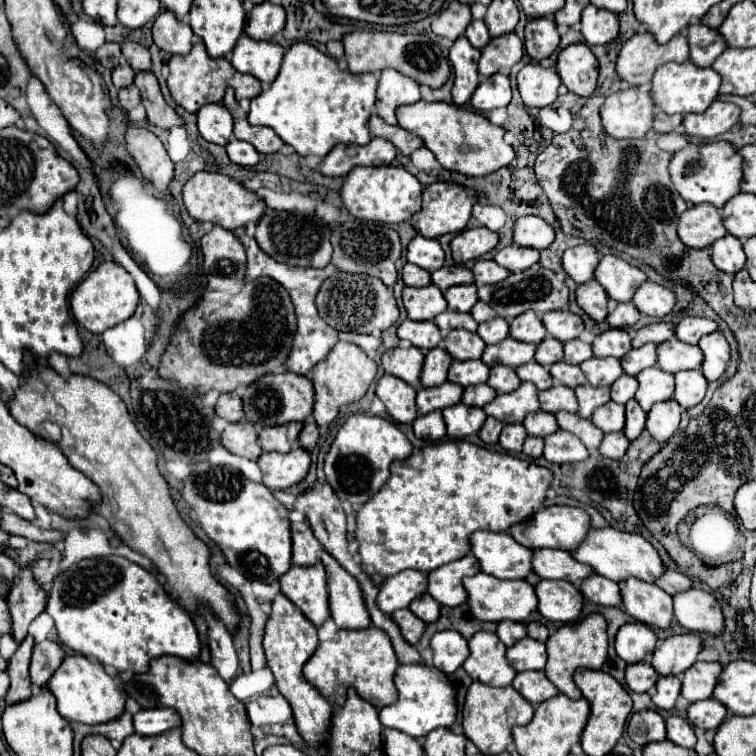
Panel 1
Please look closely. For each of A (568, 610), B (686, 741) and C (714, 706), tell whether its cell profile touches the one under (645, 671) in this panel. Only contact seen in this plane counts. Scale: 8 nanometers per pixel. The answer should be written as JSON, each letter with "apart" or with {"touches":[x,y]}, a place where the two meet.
{"A":"apart","B":"apart","C":"apart"}

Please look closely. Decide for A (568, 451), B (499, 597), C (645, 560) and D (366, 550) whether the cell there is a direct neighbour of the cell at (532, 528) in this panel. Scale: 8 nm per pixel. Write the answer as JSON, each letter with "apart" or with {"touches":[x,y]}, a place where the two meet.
{"A":"apart","B":"apart","C":{"touches":[582,540]},"D":{"touches":[526,519]}}

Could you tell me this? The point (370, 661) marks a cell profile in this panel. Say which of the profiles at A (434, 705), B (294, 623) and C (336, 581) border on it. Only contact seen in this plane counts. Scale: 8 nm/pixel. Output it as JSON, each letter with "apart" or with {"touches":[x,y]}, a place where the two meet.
{"A":{"touches":[395,687]},"B":{"touches":[311,682]},"C":{"touches":[353,629]}}

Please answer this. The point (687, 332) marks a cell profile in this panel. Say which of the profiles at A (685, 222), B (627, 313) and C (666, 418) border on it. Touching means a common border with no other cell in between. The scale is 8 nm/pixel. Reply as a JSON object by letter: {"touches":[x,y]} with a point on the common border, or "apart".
{"A":"apart","B":"apart","C":"apart"}

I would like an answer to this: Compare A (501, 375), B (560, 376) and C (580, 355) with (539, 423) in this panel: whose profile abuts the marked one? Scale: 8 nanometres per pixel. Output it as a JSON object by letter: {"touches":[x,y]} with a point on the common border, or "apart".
{"A":"apart","B":"apart","C":"apart"}

